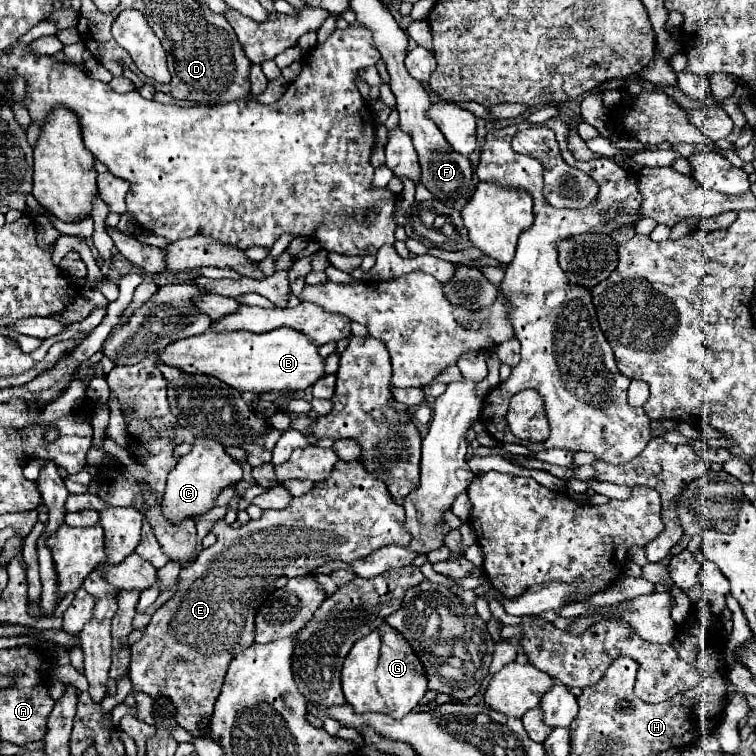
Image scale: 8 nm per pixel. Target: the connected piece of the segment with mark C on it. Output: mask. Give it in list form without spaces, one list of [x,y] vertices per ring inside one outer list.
[[[197,438],[193,442],[193,450],[187,456],[181,456],[177,466],[167,476],[167,490],[161,502],[163,516],[171,524],[179,524],[187,518],[201,516],[215,508],[215,500],[223,488],[237,484],[241,478],[243,478],[241,466],[223,450],[219,442],[211,438]]]

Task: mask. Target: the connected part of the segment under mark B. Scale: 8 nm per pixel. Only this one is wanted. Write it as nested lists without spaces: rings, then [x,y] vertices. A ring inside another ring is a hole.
[[[207,330],[203,334],[183,338],[171,342],[157,356],[159,362],[167,366],[175,366],[183,374],[209,374],[219,378],[241,392],[299,392],[313,386],[325,368],[325,360],[317,354],[317,346],[309,342],[303,334],[295,330],[273,330],[269,334],[253,334],[253,332],[213,332]]]

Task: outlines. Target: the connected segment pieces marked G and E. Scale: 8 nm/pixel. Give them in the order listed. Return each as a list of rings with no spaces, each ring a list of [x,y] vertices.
[[[385,622],[375,632],[353,644],[343,664],[341,682],[345,700],[353,706],[355,712],[381,712],[393,718],[403,718],[407,712],[417,708],[419,700],[427,692],[423,664],[415,656],[409,642]]]
[[[357,460],[337,462],[329,478],[315,482],[307,494],[293,498],[291,504],[283,510],[265,510],[259,520],[251,520],[241,528],[231,528],[225,524],[225,520],[219,520],[213,528],[217,542],[201,550],[195,562],[179,572],[177,592],[151,616],[151,622],[145,626],[141,640],[131,644],[129,678],[133,692],[145,692],[153,700],[167,696],[175,704],[175,720],[179,726],[197,738],[201,722],[207,724],[211,720],[213,704],[221,692],[229,662],[255,642],[255,614],[261,608],[265,594],[283,588],[293,576],[307,574],[305,562],[297,560],[337,558],[349,564],[389,544],[407,546],[409,532],[403,530],[403,520],[403,506],[397,506],[389,498],[385,484],[377,482],[377,478],[373,478],[373,474],[369,474]]]

